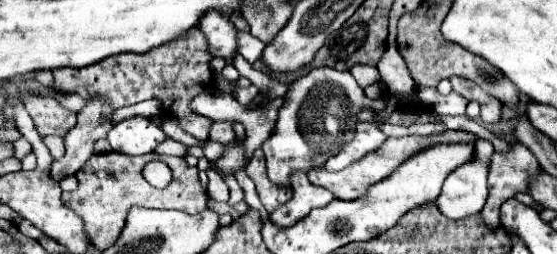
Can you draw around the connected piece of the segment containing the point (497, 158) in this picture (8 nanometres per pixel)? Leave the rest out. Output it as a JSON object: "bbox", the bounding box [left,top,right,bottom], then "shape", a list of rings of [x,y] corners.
{"bbox":[480,143,540,229],"shape":[[[513,143],[513,148],[506,155],[497,152],[492,155],[492,165],[490,165],[490,173],[488,173],[488,191],[490,191],[490,195],[488,195],[488,201],[482,209],[482,213],[480,213],[484,223],[488,223],[488,229],[494,229],[494,227],[500,225],[500,205],[506,199],[514,197],[516,193],[528,191],[528,177],[536,175],[538,169],[540,169],[536,157],[524,145]]]}

